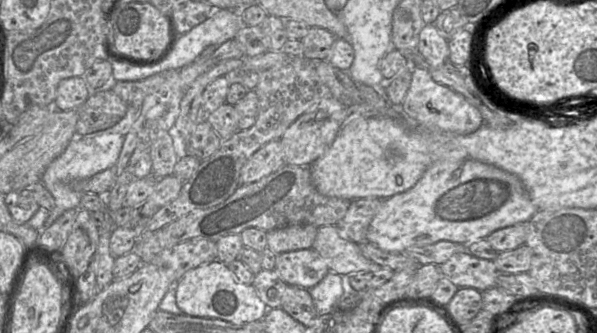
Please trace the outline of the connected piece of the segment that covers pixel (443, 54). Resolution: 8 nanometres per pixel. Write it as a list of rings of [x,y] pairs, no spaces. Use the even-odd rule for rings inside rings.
[[[426,24],[419,34],[418,53],[428,67],[439,67],[449,61],[448,39],[433,24]]]

